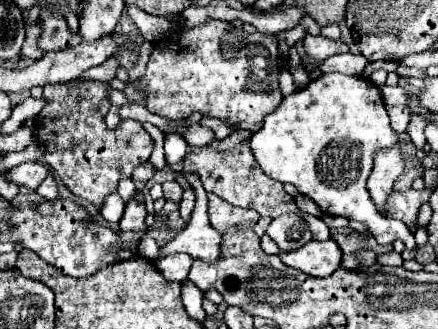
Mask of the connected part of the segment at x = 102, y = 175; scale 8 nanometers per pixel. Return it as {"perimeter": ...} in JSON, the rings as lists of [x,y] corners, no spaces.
{"perimeter":[[[71,80],[67,84],[51,84],[43,88],[43,100],[45,108],[35,118],[37,140],[41,146],[47,146],[43,158],[75,196],[99,208],[105,196],[117,190],[121,178],[131,178],[133,168],[149,160],[153,140],[139,122],[121,120],[117,128],[107,128],[107,82]]]}

